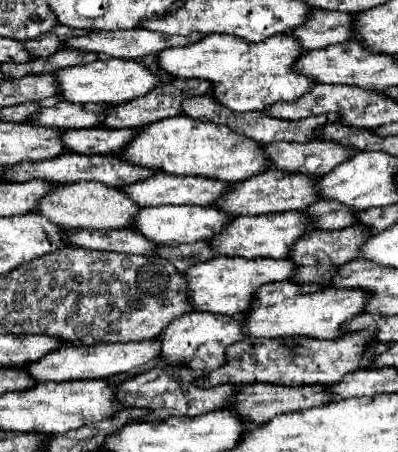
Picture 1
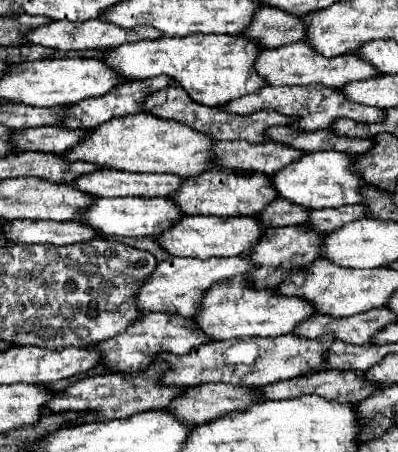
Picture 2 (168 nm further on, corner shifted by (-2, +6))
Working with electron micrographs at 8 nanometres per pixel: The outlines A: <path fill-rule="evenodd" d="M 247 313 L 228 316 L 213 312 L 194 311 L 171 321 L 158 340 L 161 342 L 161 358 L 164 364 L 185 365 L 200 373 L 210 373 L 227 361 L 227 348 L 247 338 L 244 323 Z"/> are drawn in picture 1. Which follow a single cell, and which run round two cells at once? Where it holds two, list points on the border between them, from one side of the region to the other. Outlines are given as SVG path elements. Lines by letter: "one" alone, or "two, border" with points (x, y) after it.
A: one

